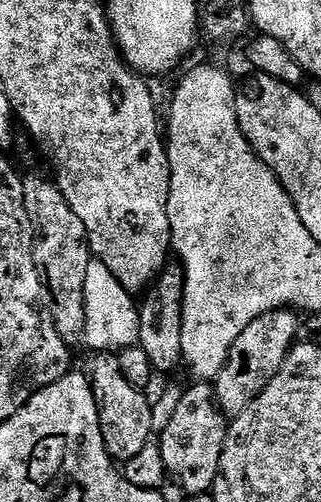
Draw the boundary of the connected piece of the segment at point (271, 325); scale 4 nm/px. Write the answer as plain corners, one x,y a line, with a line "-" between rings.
292,308
274,309
273,312
255,319
235,340
230,357
215,380
215,401
226,414
236,415
262,393
283,367
287,355
298,340
297,332
303,329
302,318

